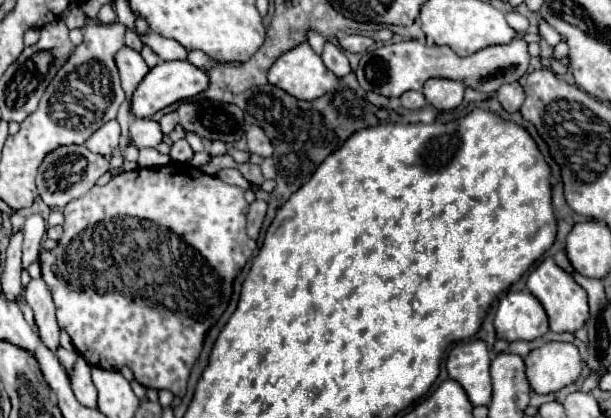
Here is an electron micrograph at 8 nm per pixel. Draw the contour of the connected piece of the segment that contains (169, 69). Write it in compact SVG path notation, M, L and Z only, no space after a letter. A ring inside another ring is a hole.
M162 61L158 67L152 67L148 71L148 75L142 79L138 89L130 97L130 111L138 119L148 119L156 111L160 111L176 101L190 99L190 97L198 95L200 91L204 91L206 87L208 87L208 75L202 69L192 67L188 61Z

